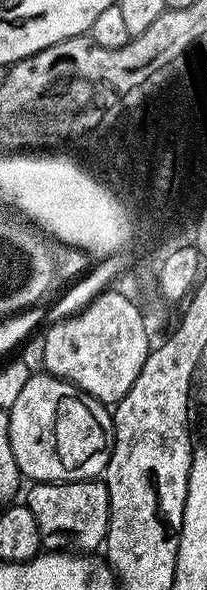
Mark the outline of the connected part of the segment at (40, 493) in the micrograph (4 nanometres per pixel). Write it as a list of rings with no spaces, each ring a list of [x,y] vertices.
[[[103,479],[36,482],[26,503],[38,522],[40,543],[53,552],[92,554],[108,537],[108,488]]]

